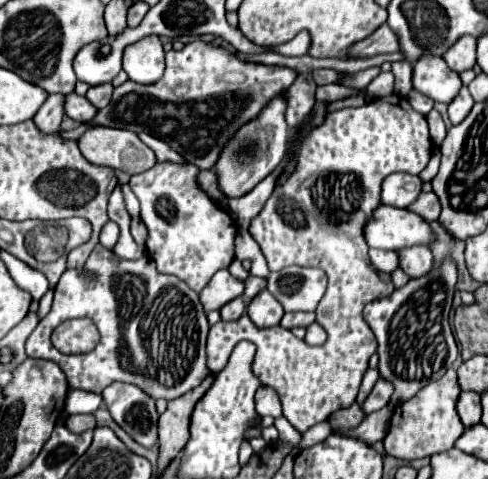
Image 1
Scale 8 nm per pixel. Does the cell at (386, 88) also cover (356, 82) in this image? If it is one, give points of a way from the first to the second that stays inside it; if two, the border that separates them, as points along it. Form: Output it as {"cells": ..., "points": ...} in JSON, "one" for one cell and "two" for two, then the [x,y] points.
{"cells":"two","points":[[366,90],[366,88],[369,86],[369,83],[371,83],[371,81],[375,77],[377,77],[379,73],[382,72]]}

